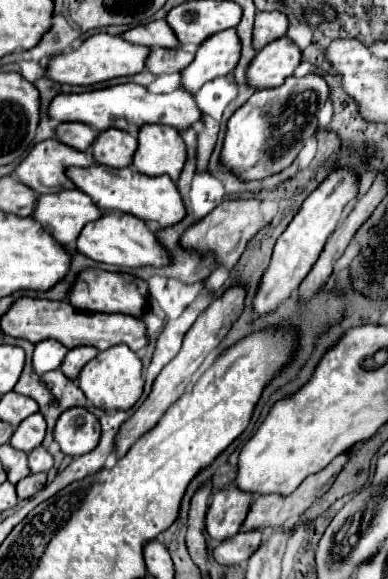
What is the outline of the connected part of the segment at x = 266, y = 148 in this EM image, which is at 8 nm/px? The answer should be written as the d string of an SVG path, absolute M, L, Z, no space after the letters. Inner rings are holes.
M320 74L302 78L290 76L280 88L260 88L254 96L234 112L228 122L228 132L222 148L222 166L244 180L260 180L272 176L286 166L302 150L304 142L318 128L318 110L328 100L328 84Z

